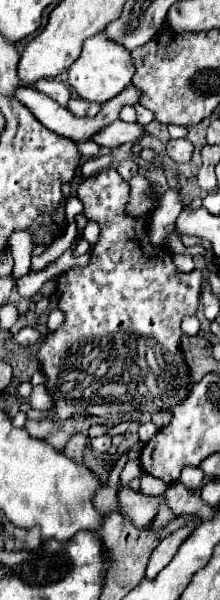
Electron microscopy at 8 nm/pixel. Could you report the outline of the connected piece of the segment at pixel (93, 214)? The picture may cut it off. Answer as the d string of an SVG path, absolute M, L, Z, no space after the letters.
M115 168L101 170L95 176L81 180L77 186L77 196L83 202L83 216L99 224L101 236L93 246L87 266L59 274L57 308L65 314L65 322L43 336L37 354L47 378L47 392L53 400L49 414L57 416L57 420L91 416L105 418L105 424L113 426L121 422L121 416L133 412L155 414L173 410L189 396L187 390L193 386L189 366L181 352L181 320L197 312L203 272L179 272L171 252L163 244L153 244L149 240L149 218L133 218L127 214L129 192L129 182L123 180Z

